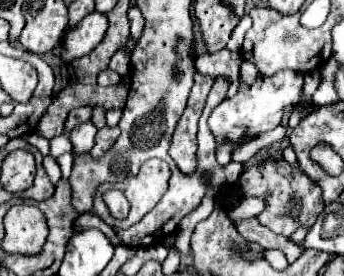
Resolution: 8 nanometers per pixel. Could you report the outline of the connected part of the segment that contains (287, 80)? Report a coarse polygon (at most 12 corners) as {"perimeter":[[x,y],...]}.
{"perimeter":[[303,74],[259,76],[209,116],[217,146],[245,142],[301,100]]}

